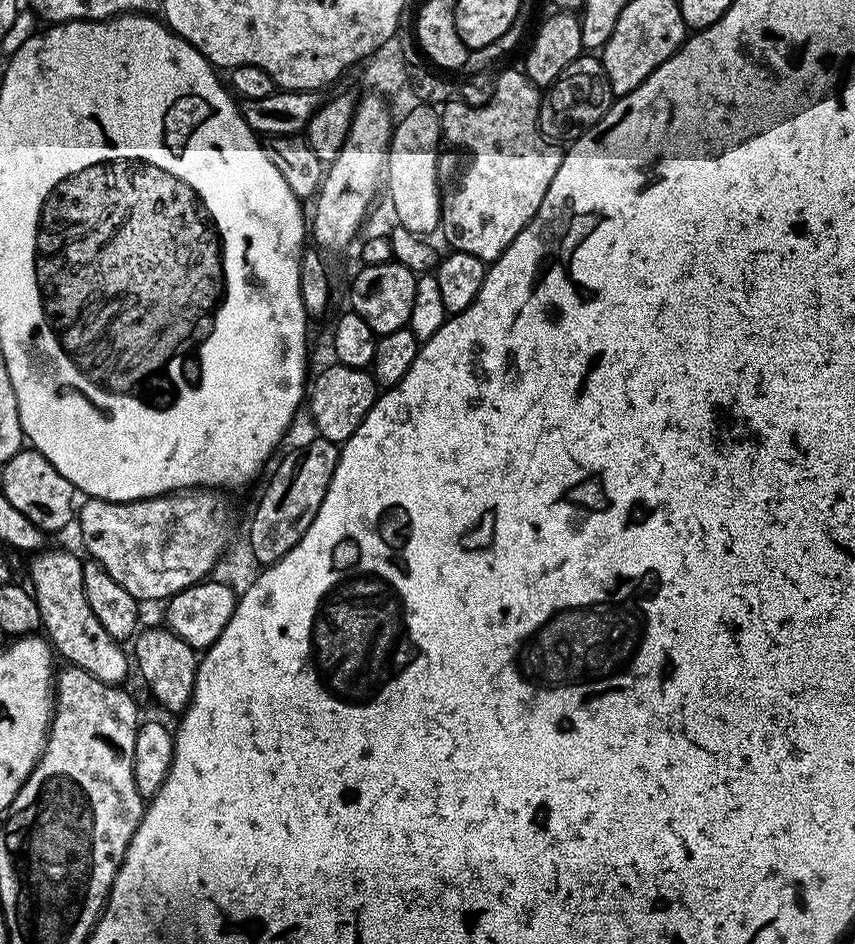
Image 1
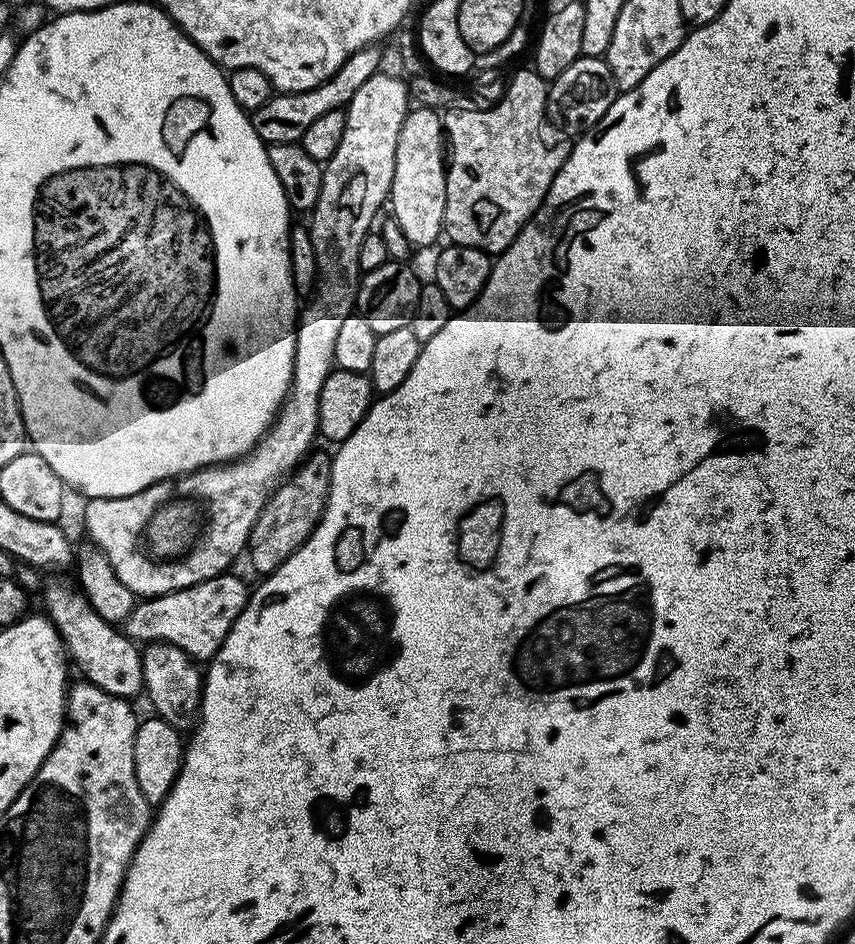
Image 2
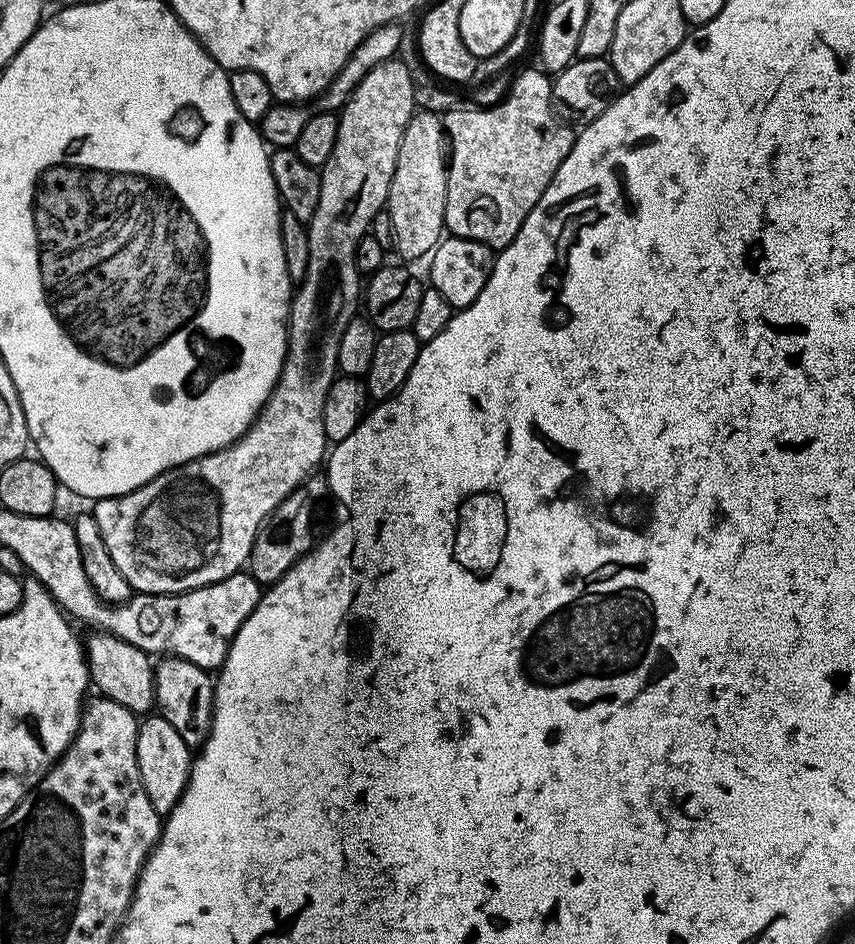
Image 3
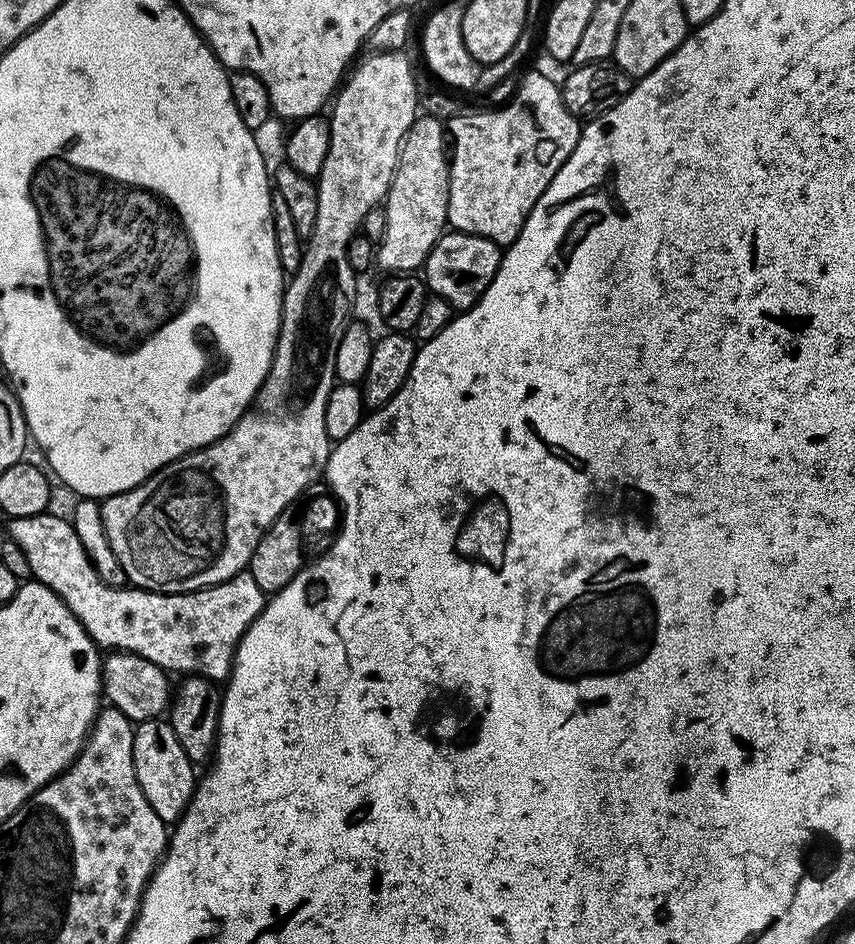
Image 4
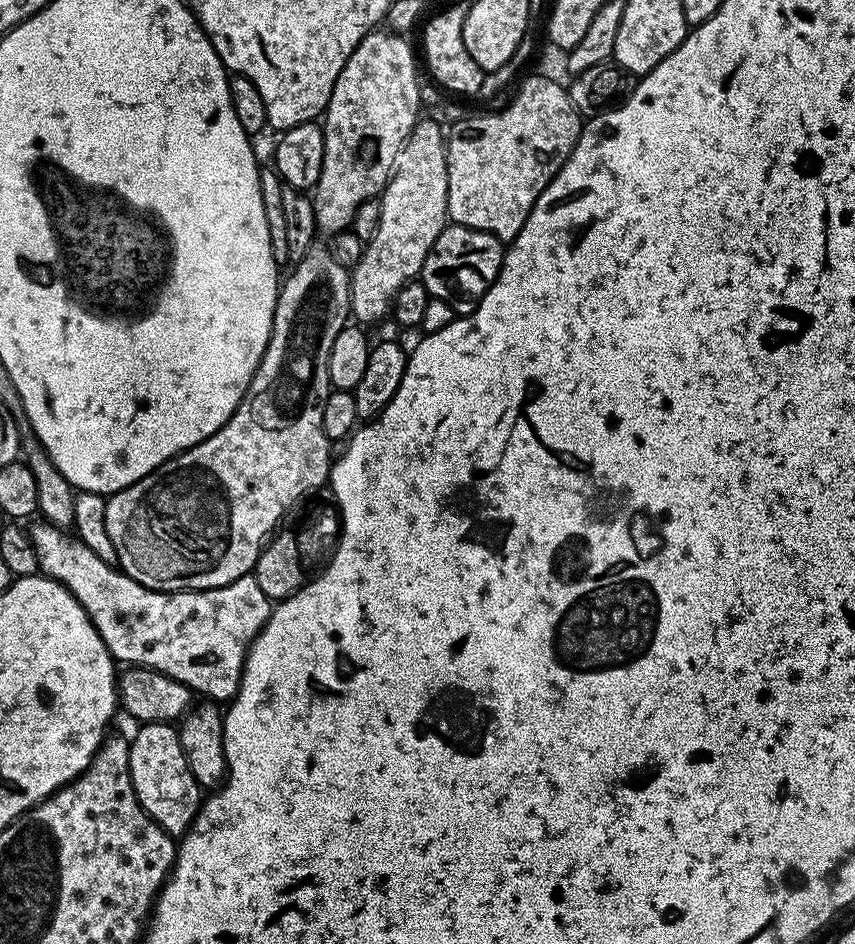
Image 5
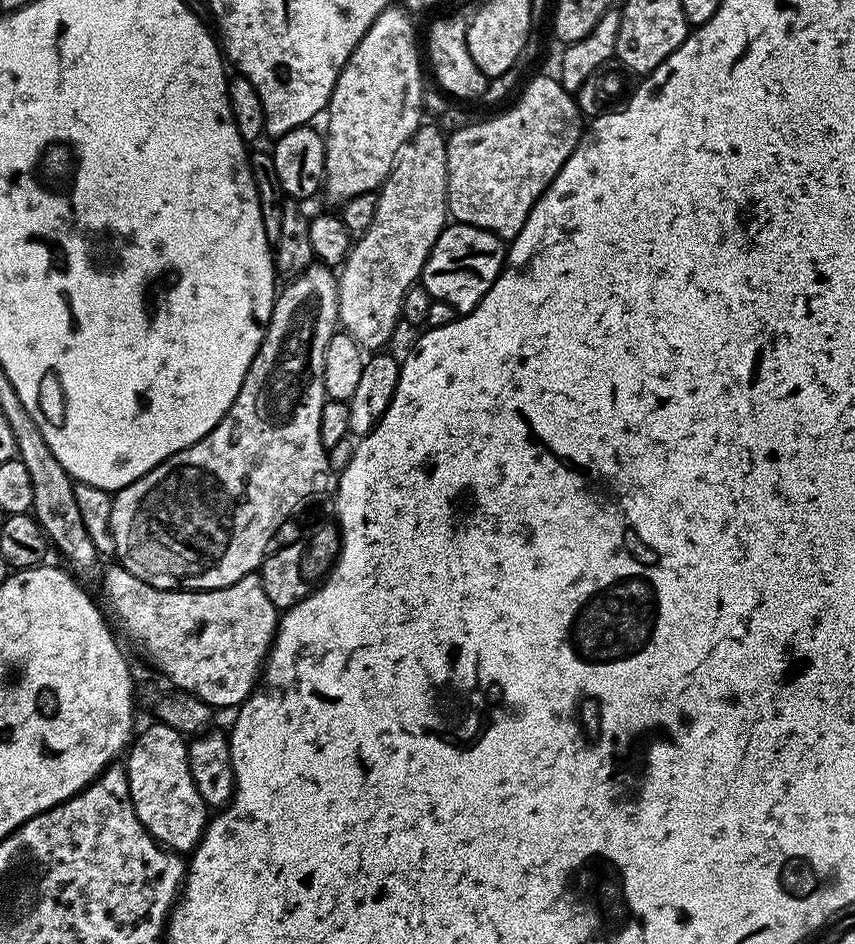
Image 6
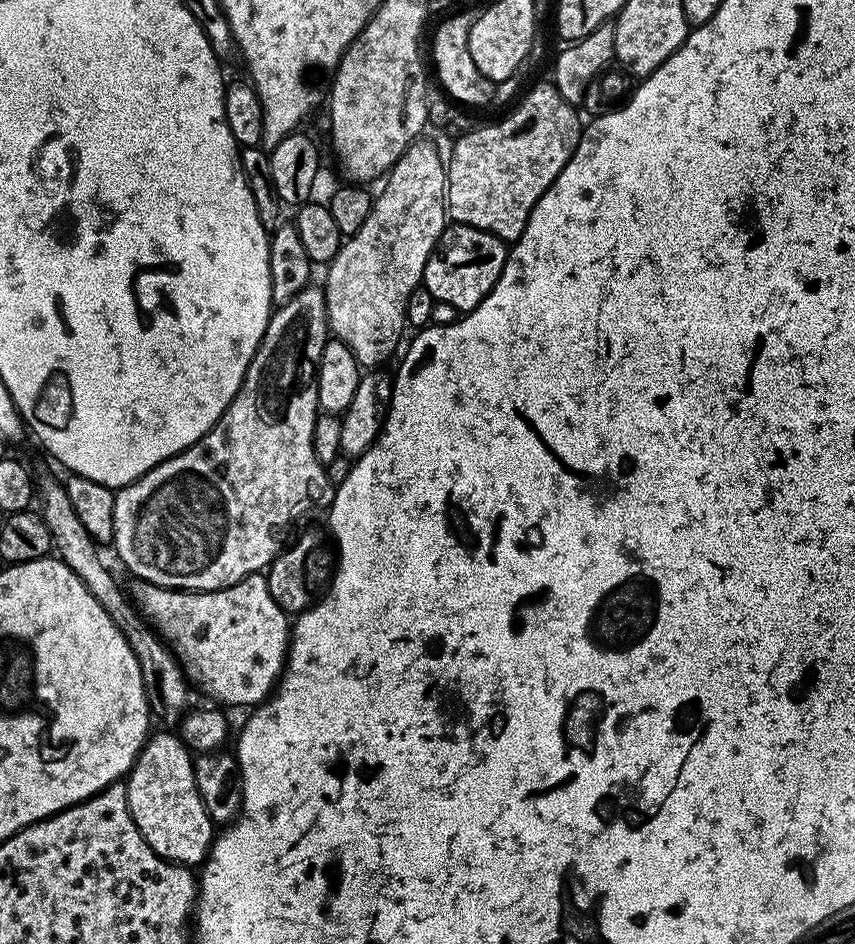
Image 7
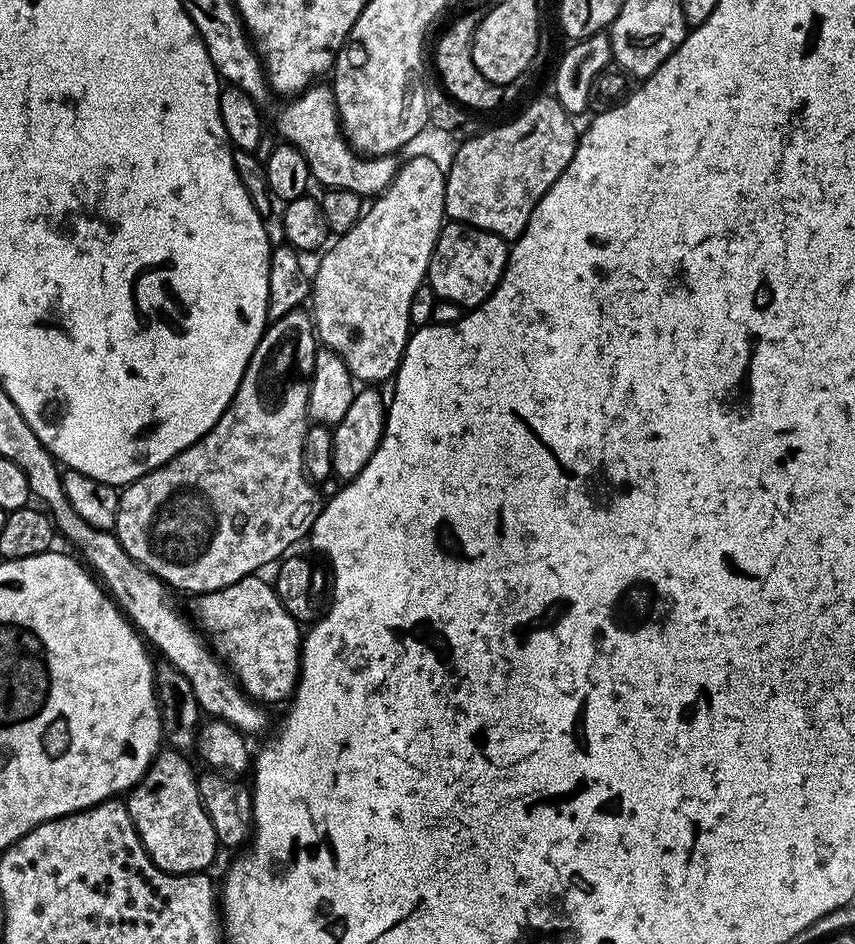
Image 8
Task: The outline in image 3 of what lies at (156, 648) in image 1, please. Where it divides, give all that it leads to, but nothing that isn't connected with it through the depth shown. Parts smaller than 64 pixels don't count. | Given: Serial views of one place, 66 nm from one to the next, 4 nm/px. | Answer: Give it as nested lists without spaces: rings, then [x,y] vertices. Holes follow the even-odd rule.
[[[165,656],[157,659],[154,664],[154,690],[154,708],[159,716],[174,726],[188,749],[203,748],[212,729],[213,677],[205,669],[194,666],[194,662],[186,662],[177,656]]]

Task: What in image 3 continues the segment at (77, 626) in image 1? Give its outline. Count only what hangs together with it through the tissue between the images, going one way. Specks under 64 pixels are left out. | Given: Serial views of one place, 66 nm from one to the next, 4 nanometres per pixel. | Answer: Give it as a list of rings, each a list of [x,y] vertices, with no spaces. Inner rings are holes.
[[[96,630],[91,635],[92,637],[86,640],[86,659],[88,675],[95,691],[118,702],[118,706],[126,706],[126,710],[131,712],[151,713],[156,699],[153,657],[138,646],[130,646],[130,642],[120,640],[109,632]]]

